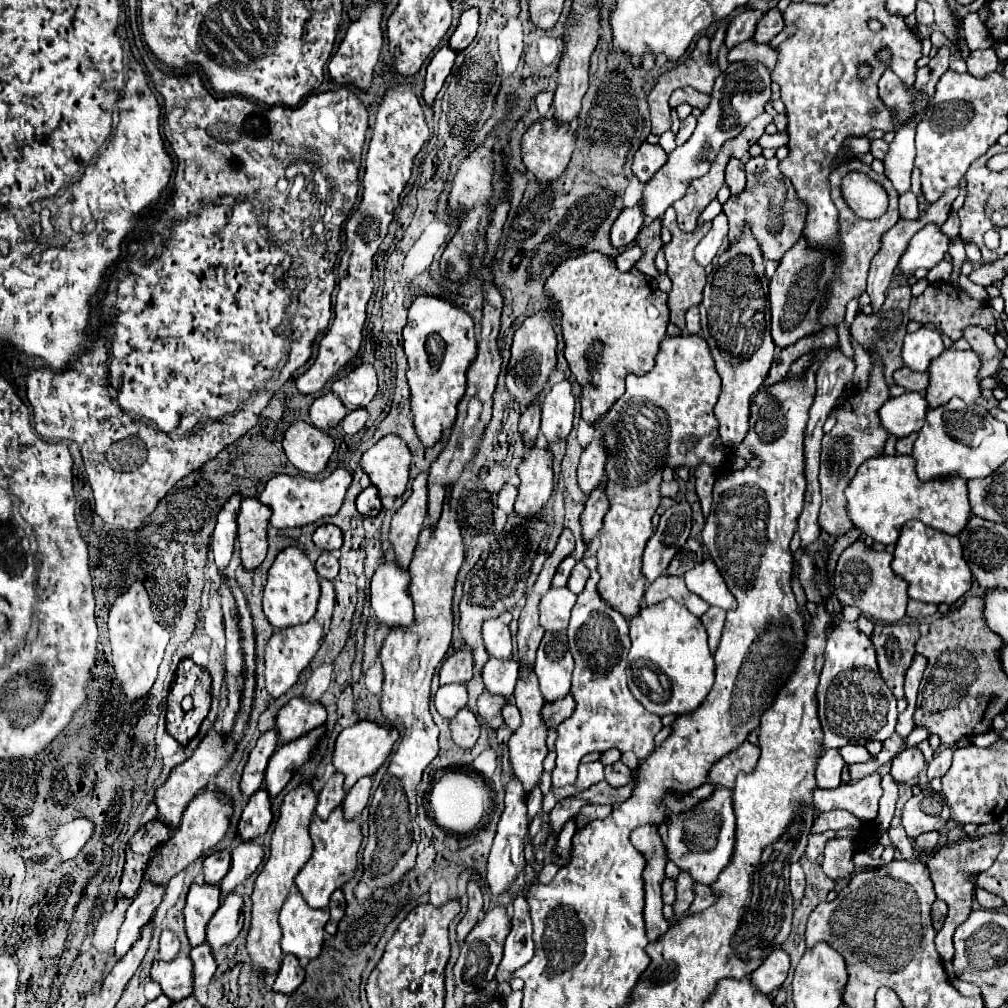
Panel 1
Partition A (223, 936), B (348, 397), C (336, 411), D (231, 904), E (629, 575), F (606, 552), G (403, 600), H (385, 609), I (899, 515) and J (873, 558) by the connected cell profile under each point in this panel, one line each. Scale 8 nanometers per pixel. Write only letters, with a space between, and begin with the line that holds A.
A D
B
C
E F
G H
I
J

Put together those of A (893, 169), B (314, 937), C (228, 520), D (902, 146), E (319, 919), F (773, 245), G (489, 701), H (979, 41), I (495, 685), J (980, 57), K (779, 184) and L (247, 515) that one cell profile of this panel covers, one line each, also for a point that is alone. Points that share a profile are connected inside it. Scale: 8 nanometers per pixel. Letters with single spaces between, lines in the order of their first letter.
A D
B E
C
F K
G
H
I
J
L

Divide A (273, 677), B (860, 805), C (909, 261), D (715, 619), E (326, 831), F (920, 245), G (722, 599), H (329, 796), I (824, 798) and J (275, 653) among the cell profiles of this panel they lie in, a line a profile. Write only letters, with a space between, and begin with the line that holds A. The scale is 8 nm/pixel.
A J
B I
C F
D
E
G
H

